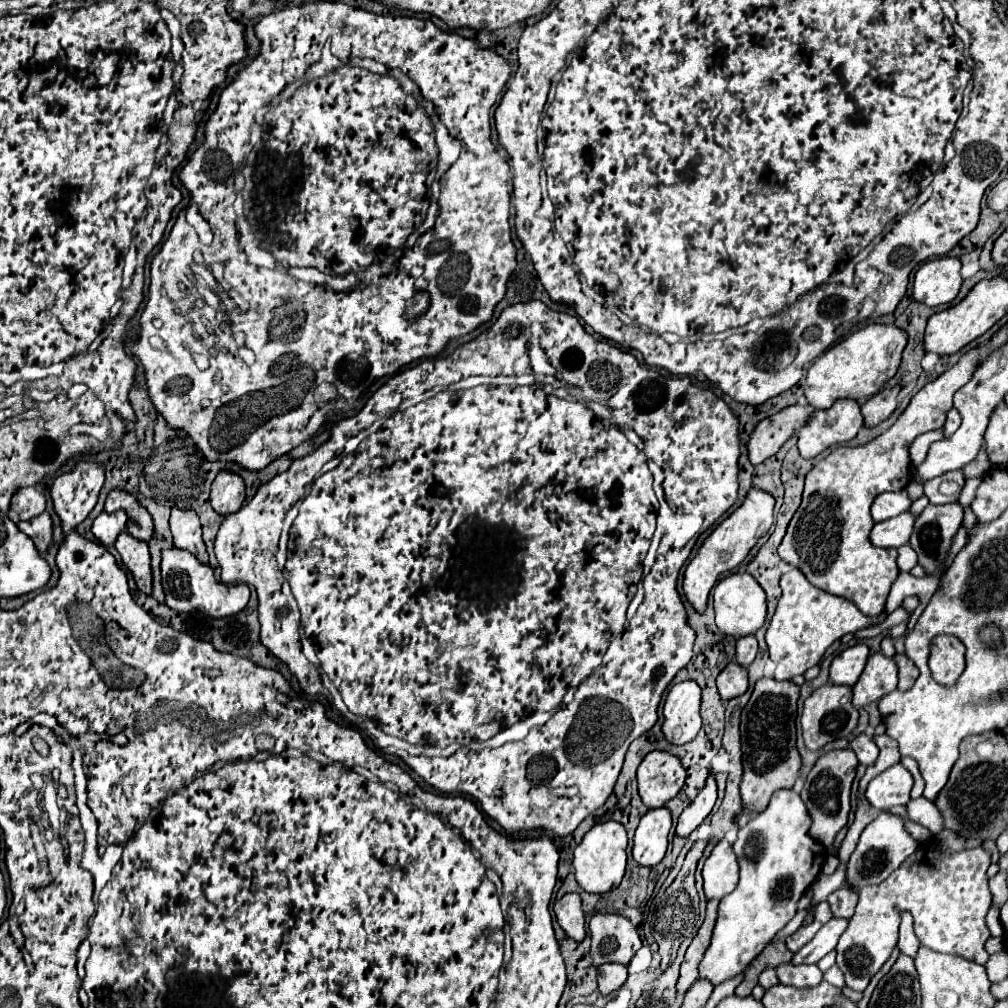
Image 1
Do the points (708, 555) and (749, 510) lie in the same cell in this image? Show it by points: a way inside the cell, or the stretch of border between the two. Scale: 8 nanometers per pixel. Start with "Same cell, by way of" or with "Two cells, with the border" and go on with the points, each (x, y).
Same cell, by way of (721, 545)

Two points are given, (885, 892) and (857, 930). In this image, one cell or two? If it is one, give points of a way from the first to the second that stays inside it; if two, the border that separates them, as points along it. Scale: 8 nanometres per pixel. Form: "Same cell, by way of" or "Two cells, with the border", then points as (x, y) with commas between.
Same cell, by way of (874, 912)

